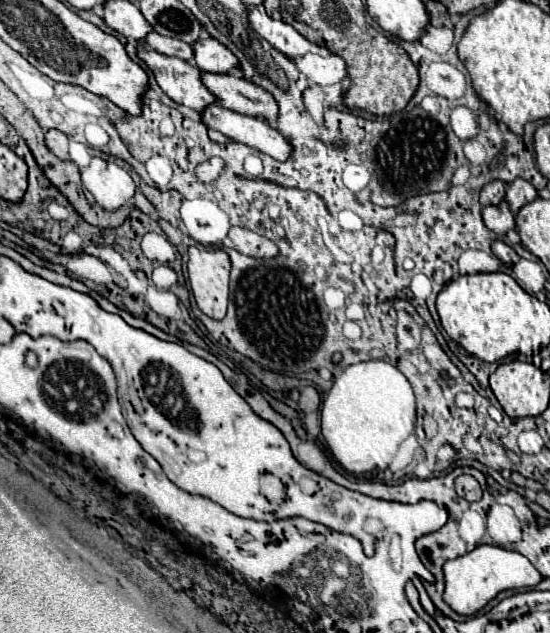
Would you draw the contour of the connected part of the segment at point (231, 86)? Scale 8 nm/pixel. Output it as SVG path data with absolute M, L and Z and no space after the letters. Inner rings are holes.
M204 73L204 85L220 97L220 103L236 113L250 117L264 117L266 121L274 121L278 117L278 103L270 91L254 85L236 75L214 75Z

